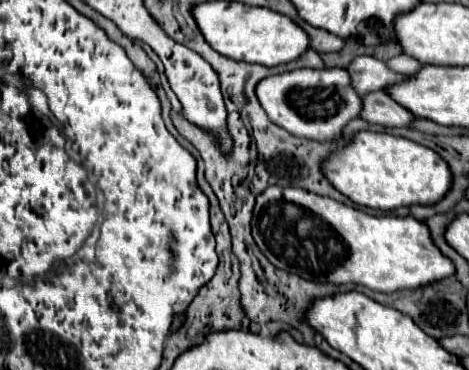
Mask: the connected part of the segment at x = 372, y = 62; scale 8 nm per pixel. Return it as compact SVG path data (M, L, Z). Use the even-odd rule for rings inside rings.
M372 56L354 58L354 62L348 66L348 72L352 74L352 82L362 96L370 94L372 90L386 90L388 86L394 86L408 78L408 74L398 74L390 70L386 62Z

